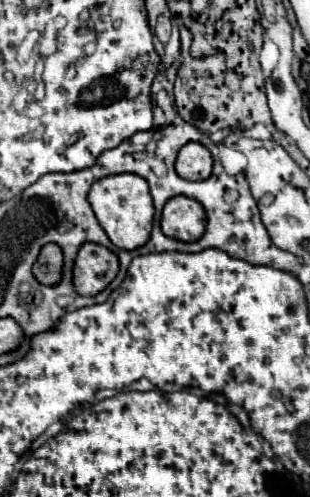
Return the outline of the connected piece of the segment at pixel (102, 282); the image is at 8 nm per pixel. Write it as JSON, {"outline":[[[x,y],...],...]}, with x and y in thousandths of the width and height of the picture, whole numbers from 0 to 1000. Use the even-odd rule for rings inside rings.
{"outline":[[[271,489],[239,525],[239,581],[252,594],[316,594],[381,549],[381,517],[316,489]]]}

